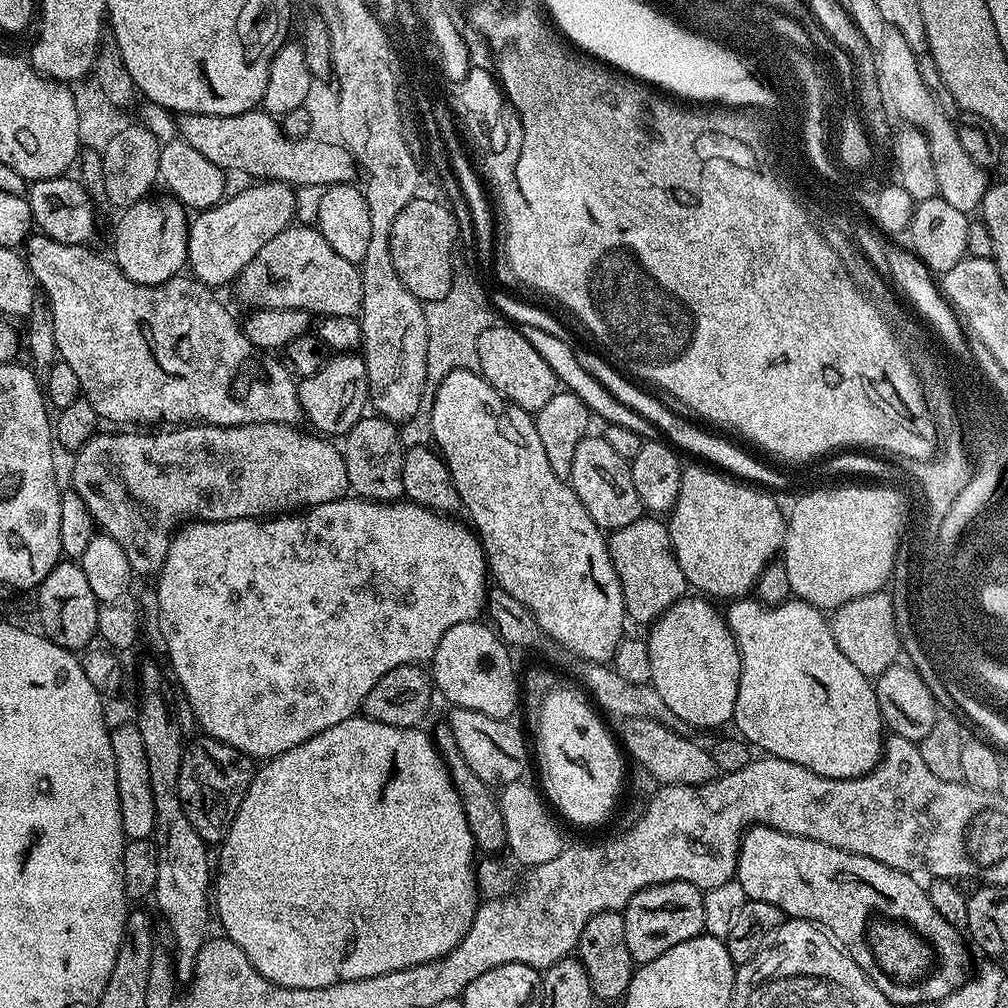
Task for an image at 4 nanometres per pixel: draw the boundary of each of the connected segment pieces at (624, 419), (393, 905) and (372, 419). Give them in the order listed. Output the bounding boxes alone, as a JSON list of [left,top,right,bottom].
[[523,327,662,442],[214,714,478,988],[342,414,406,503]]

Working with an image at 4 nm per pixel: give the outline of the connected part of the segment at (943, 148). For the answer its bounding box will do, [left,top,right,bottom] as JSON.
[876,30,990,213]

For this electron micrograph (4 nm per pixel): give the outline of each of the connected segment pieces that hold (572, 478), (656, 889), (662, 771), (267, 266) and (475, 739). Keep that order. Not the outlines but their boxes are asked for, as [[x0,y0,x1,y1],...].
[[567,434,646,530],[622,880,704,965],[618,718,717,785],[234,226,362,317],[446,707,530,786]]

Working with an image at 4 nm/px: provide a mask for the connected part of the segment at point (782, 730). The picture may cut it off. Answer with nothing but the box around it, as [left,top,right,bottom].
[726,598,886,780]

